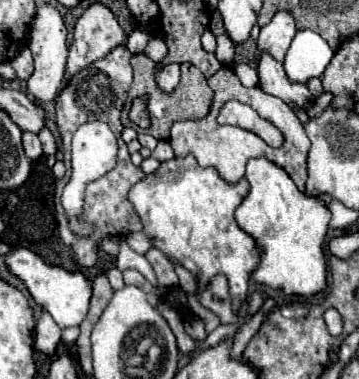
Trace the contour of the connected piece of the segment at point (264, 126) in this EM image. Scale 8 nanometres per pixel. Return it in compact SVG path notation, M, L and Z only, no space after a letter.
M230 99L222 105L222 109L218 113L218 123L220 125L238 125L242 129L248 129L248 131L256 133L258 137L262 137L270 147L280 147L284 143L284 135L282 135L282 131L278 131L276 125L262 119L250 105L240 103L236 99Z

